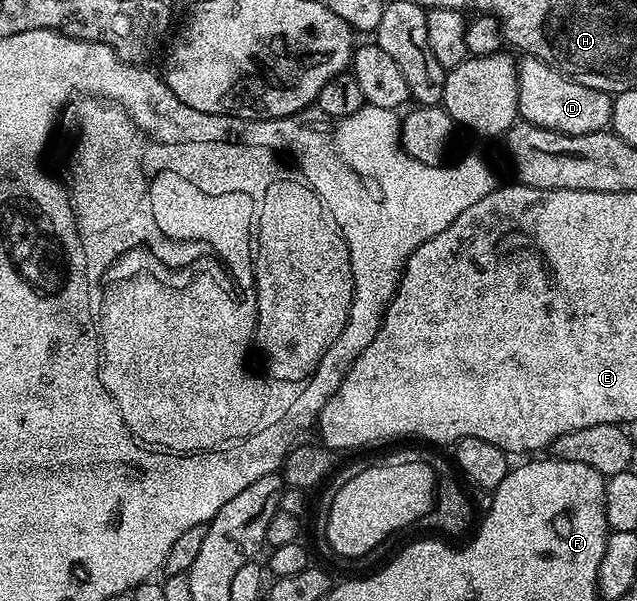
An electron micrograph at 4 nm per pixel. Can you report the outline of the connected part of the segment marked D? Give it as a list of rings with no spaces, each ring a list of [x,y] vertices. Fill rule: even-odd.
[[[525,57],[522,60],[517,63],[517,114],[524,122],[564,135],[586,135],[610,126],[613,118],[610,92],[579,85],[538,59]]]

